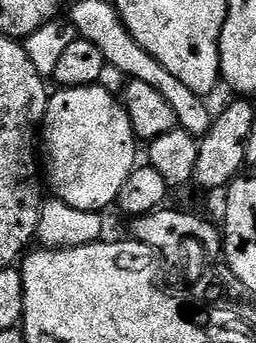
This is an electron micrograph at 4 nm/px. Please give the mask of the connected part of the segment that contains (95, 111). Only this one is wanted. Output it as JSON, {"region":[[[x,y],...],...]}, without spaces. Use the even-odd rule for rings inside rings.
{"region":[[[100,84],[91,86],[81,86],[77,88],[61,88],[54,91],[48,102],[47,112],[45,113],[44,120],[42,122],[41,140],[43,143],[43,150],[47,152],[47,164],[49,166],[49,178],[47,174],[47,184],[51,186],[51,194],[63,203],[68,204],[69,207],[79,208],[80,211],[101,212],[103,208],[110,206],[116,201],[119,192],[123,188],[123,184],[126,183],[127,176],[137,165],[137,145],[139,140],[134,132],[133,125],[130,122],[129,114],[126,112],[124,105],[120,102],[120,99],[107,89],[103,89]]]}

